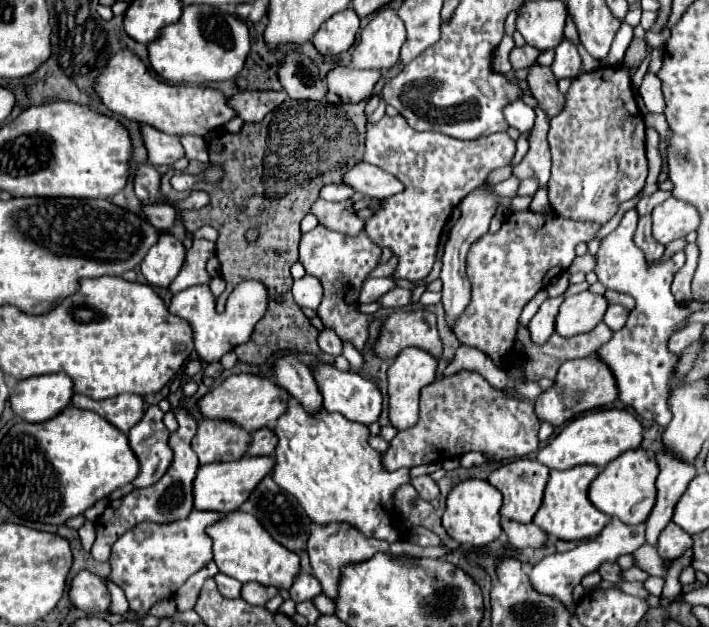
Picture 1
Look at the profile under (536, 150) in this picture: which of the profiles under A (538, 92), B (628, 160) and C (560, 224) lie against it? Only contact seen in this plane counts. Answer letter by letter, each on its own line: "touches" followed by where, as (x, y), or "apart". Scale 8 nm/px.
A: touches (544, 111)
B: touches (550, 150)
C: apart

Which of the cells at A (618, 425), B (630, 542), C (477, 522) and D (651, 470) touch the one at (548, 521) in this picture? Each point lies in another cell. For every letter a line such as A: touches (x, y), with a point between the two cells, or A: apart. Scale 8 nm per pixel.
A: touches (575, 466)
B: touches (596, 534)
C: apart
D: touches (590, 499)

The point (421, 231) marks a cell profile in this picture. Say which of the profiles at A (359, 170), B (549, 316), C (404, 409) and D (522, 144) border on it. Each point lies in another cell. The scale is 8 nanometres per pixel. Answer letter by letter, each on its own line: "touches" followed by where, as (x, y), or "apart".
A: touches (390, 174)
B: apart
C: apart
D: touches (514, 153)

